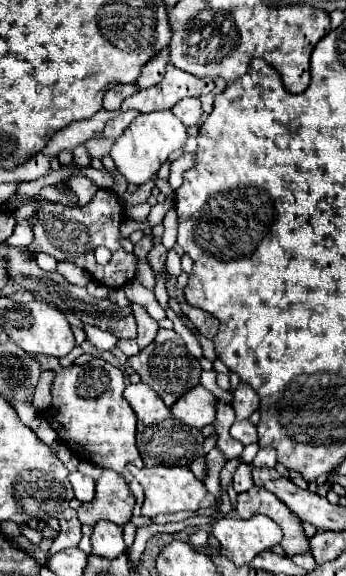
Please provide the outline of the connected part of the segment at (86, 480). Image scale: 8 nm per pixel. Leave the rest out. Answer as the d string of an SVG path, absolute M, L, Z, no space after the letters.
M75 471L75 473L69 475L69 481L71 481L75 497L79 501L91 501L95 497L95 481L91 477Z

